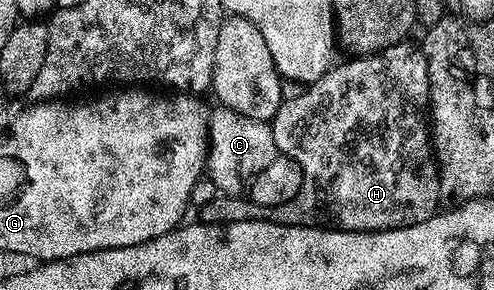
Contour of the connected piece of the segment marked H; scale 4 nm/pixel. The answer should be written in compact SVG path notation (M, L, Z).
M412 42L392 44L381 52L364 54L361 60L352 60L349 64L334 66L320 80L307 85L297 96L290 95L283 101L280 112L270 121L272 133L277 142L282 142L288 148L304 148L304 188L290 202L286 202L277 208L263 208L251 202L235 204L235 199L224 194L216 194L213 200L208 200L200 208L199 219L205 224L233 224L234 222L250 222L251 220L265 220L275 224L304 224L308 216L308 204L313 204L312 216L317 225L331 225L339 228L341 232L385 232L391 228L405 228L414 226L418 222L426 222L435 217L441 207L442 197L440 195L440 170L438 161L434 155L434 145L430 135L430 101L428 99L428 60L424 57L423 47L412 45Z

